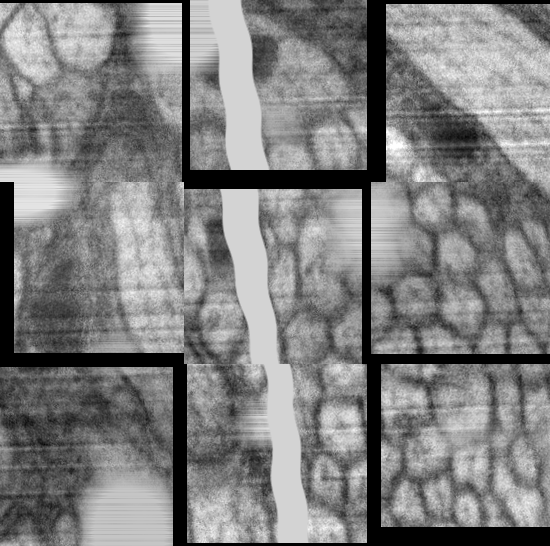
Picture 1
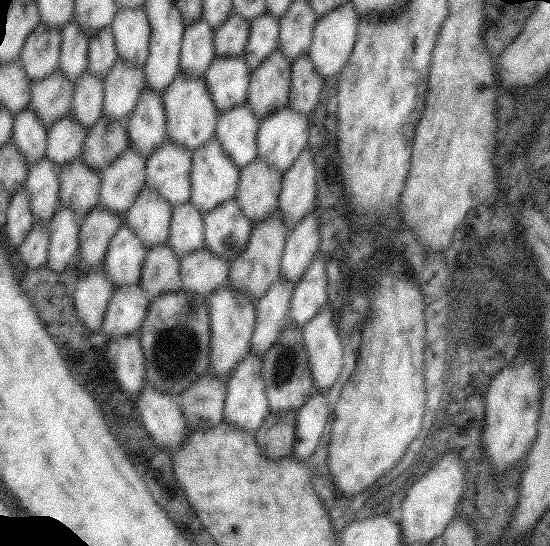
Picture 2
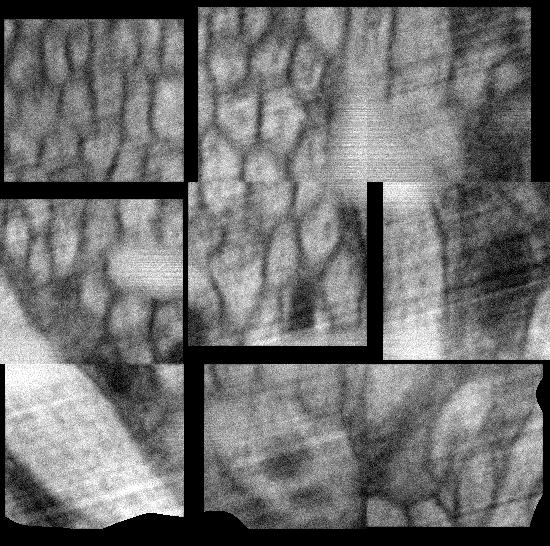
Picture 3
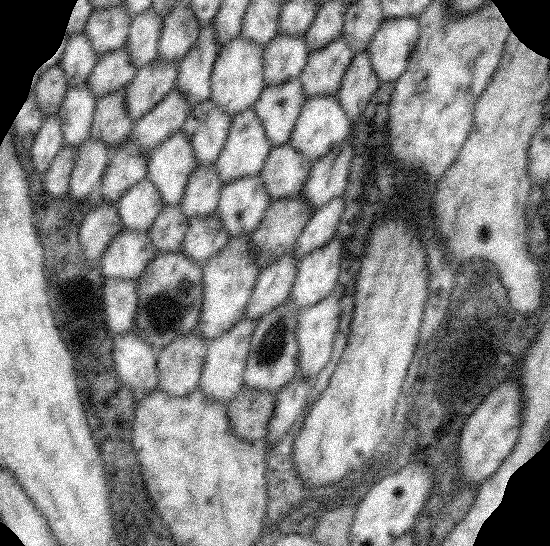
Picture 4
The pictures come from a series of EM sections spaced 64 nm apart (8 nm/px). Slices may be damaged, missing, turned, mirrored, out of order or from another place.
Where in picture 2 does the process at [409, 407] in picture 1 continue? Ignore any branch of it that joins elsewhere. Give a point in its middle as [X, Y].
[237, 129]

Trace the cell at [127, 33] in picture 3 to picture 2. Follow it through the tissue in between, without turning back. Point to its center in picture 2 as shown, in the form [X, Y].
[132, 34]

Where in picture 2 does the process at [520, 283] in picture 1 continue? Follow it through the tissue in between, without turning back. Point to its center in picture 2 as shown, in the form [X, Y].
[64, 232]

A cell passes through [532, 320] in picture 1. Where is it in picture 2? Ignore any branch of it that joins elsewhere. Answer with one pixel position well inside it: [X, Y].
[80, 189]

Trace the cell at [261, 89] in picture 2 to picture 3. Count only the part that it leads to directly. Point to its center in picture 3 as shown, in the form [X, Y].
[268, 62]

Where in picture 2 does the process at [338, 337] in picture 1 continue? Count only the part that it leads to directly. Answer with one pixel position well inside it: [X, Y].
[228, 230]

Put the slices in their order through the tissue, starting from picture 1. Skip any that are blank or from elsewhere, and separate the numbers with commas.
1, 3, 4, 2

